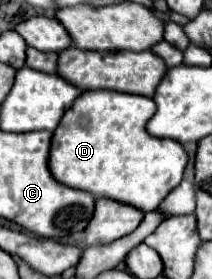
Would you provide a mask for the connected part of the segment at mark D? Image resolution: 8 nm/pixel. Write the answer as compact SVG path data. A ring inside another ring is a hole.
M106 89L84 93L64 113L54 131L50 171L68 187L130 203L142 211L154 211L180 185L188 163L182 143L146 133L146 123L154 111L156 103L144 95Z

